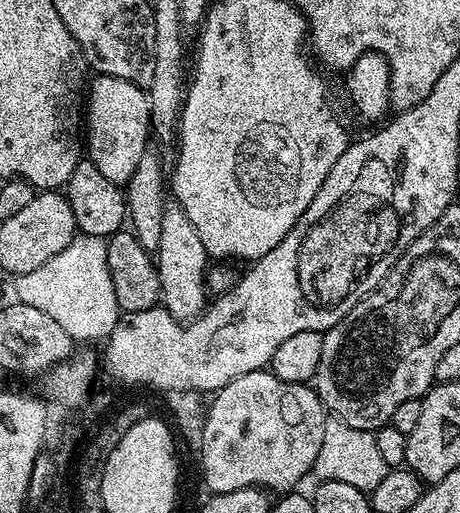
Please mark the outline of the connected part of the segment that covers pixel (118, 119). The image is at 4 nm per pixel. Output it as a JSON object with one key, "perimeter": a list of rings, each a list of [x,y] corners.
{"perimeter":[[[96,75],[91,78],[86,93],[86,157],[118,186],[134,175],[138,159],[149,148],[152,116],[147,92],[126,79]]]}

